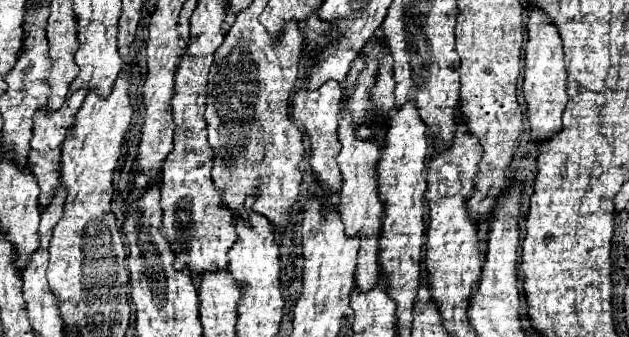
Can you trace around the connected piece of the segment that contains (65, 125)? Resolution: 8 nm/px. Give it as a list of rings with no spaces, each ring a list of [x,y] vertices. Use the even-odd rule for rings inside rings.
[[[78,89],[74,93],[70,93],[62,107],[56,109],[56,111],[50,111],[48,107],[42,107],[38,109],[38,113],[34,113],[34,135],[32,135],[32,141],[30,141],[30,155],[28,155],[28,161],[30,165],[34,167],[34,175],[36,175],[36,181],[40,185],[40,207],[46,207],[52,199],[52,193],[54,193],[54,187],[58,187],[58,165],[60,165],[60,147],[62,147],[62,141],[66,137],[66,131],[74,125],[74,113],[80,109],[84,97],[88,95],[86,89]]]

